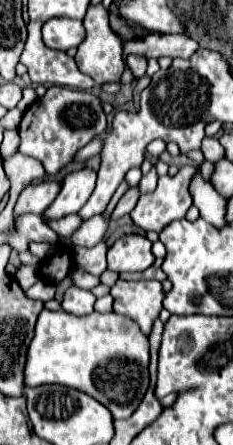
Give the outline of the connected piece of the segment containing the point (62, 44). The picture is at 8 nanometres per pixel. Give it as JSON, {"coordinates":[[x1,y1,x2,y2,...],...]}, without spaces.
{"coordinates":[[49,19,43,25,43,43,51,49,67,51,71,47,77,47,85,39,85,27,83,21,73,19]]}

